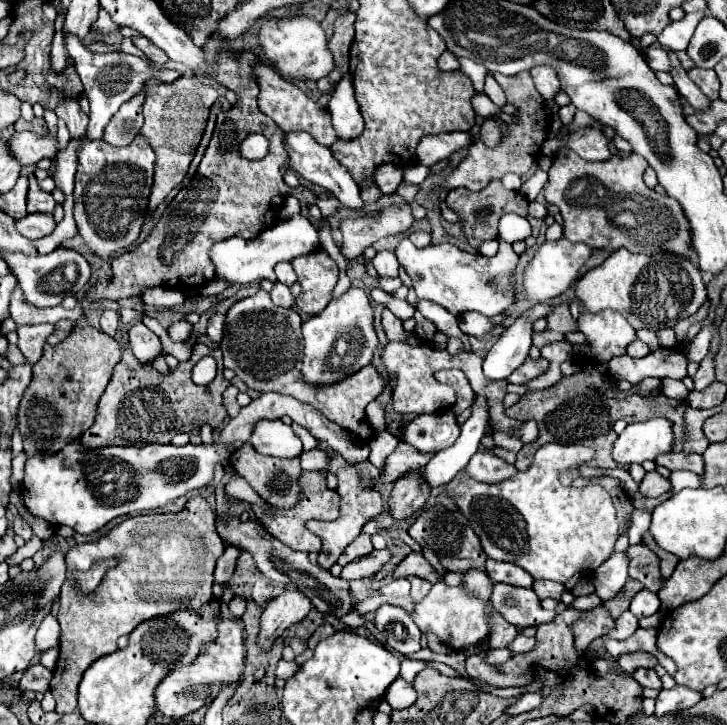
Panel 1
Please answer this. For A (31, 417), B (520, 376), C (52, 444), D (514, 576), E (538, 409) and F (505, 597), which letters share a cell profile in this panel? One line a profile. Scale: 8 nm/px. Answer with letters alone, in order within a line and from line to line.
A C
B
D
E
F

